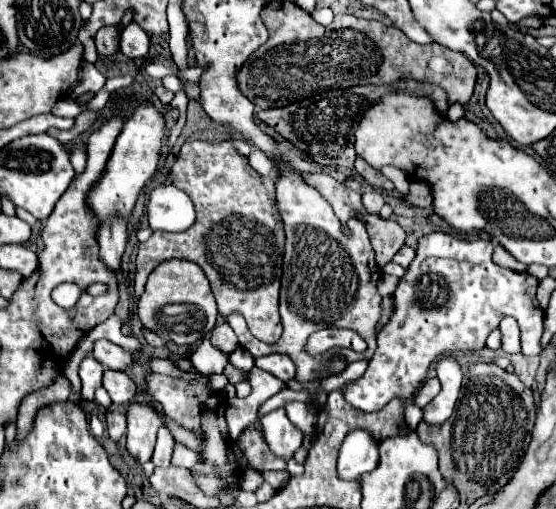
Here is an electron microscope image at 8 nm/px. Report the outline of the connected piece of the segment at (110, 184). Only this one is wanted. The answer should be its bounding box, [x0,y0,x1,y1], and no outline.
[88,101,166,219]

